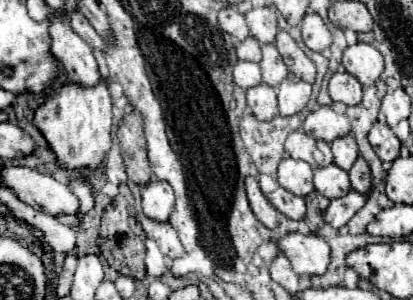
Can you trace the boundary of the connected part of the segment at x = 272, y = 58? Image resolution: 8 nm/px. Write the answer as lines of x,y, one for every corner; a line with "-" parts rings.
264,44
262,46
260,70
262,70
262,82
272,86
272,88
276,88
288,76
288,68
280,60
280,54
278,54
274,44

